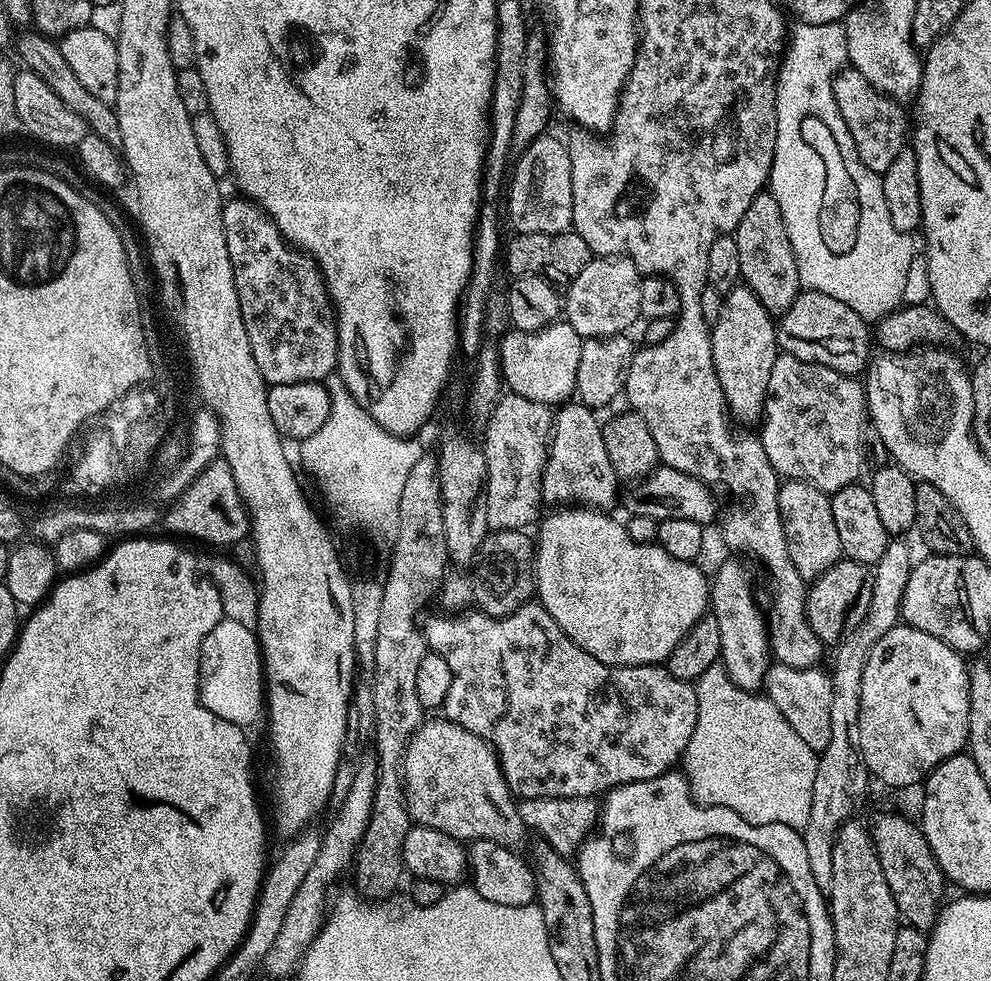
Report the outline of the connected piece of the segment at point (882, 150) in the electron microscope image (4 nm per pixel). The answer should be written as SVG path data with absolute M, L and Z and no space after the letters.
M851 66L837 72L832 79L832 89L838 110L850 130L850 138L854 138L858 158L870 171L883 174L886 166L890 166L894 157L904 149L910 136L910 116L904 113L905 105L878 91Z

